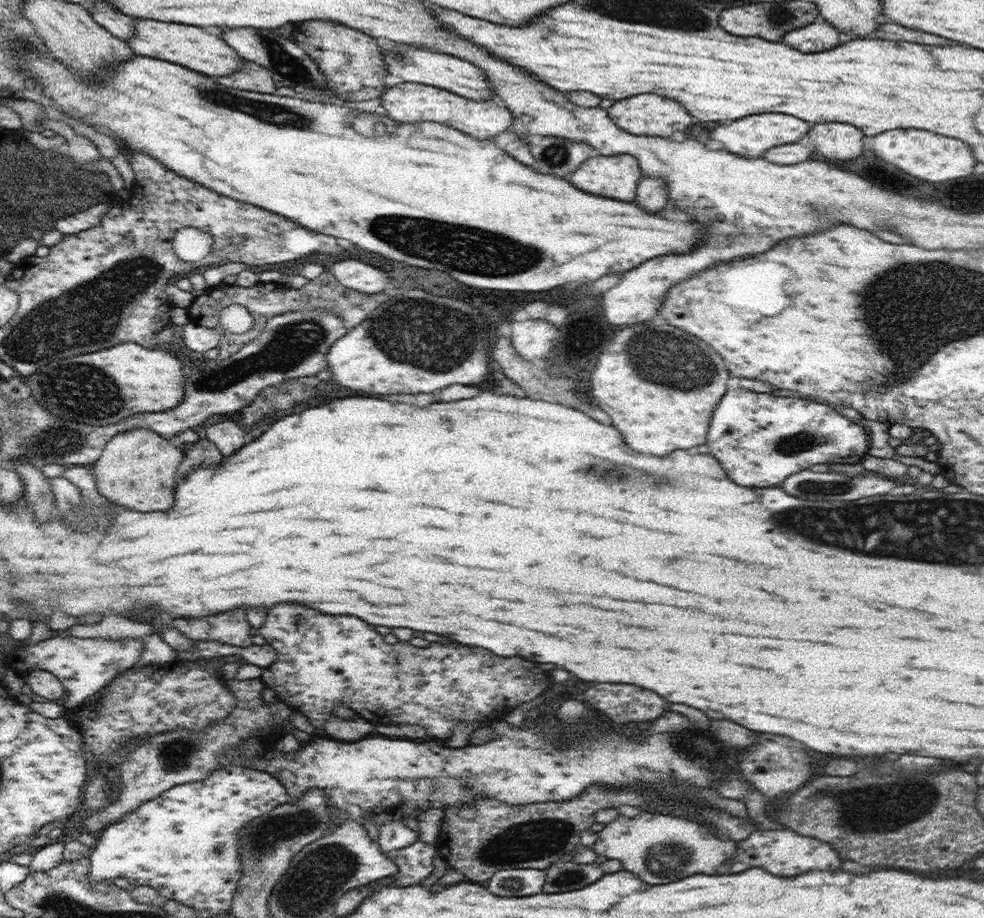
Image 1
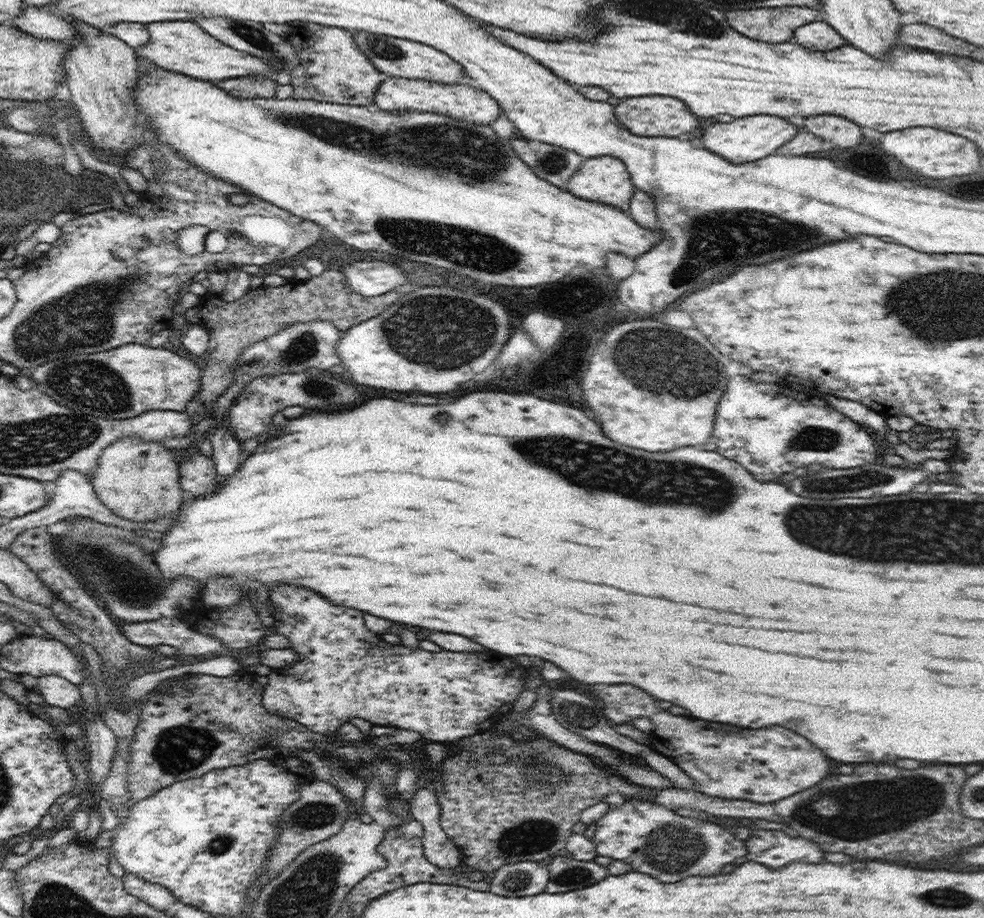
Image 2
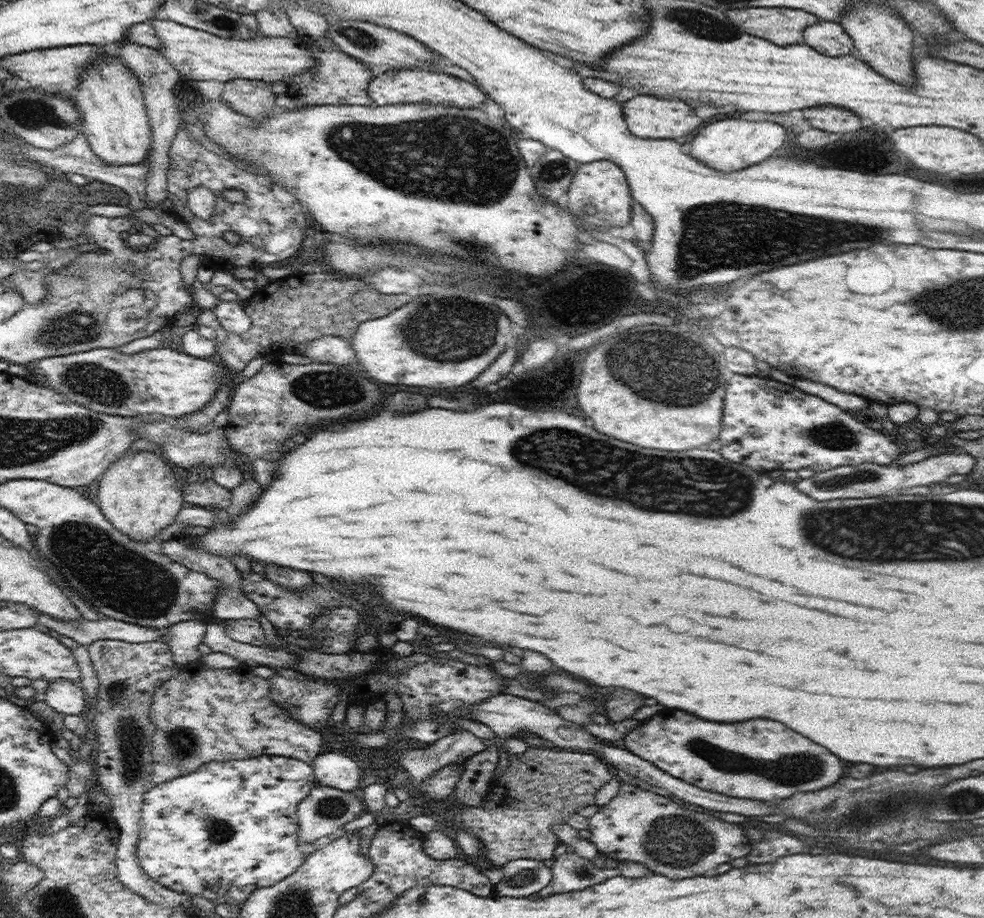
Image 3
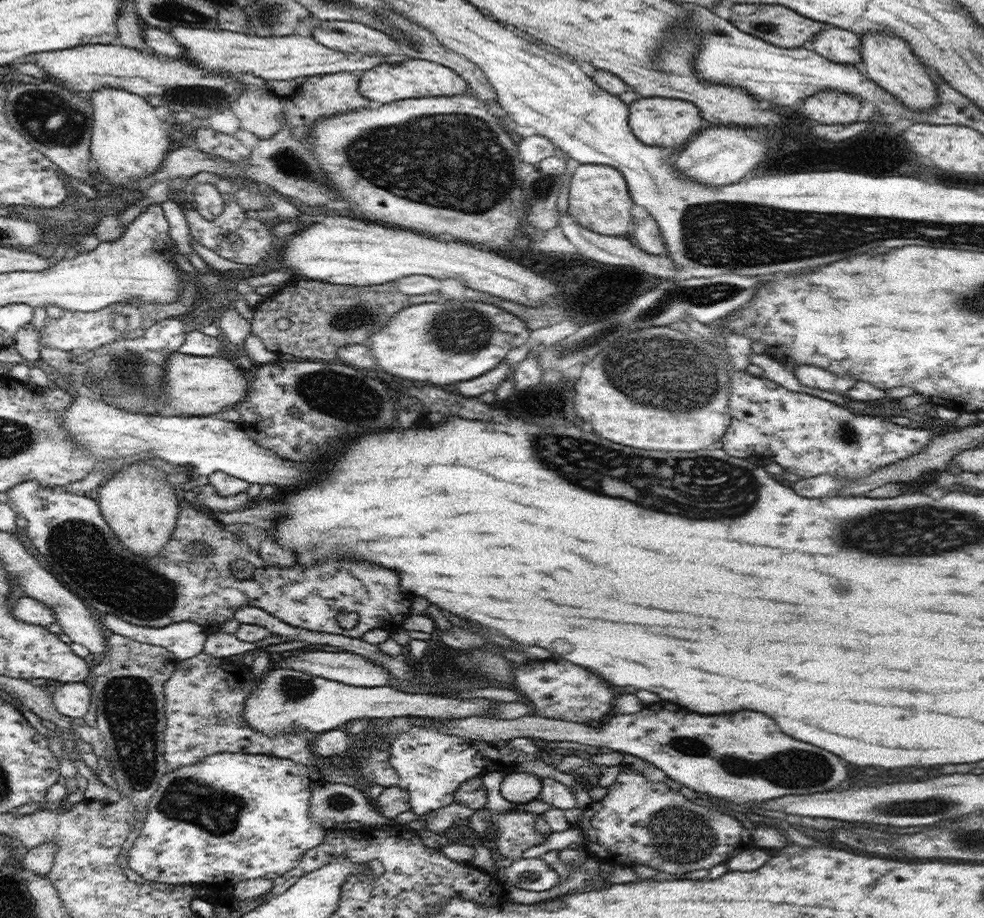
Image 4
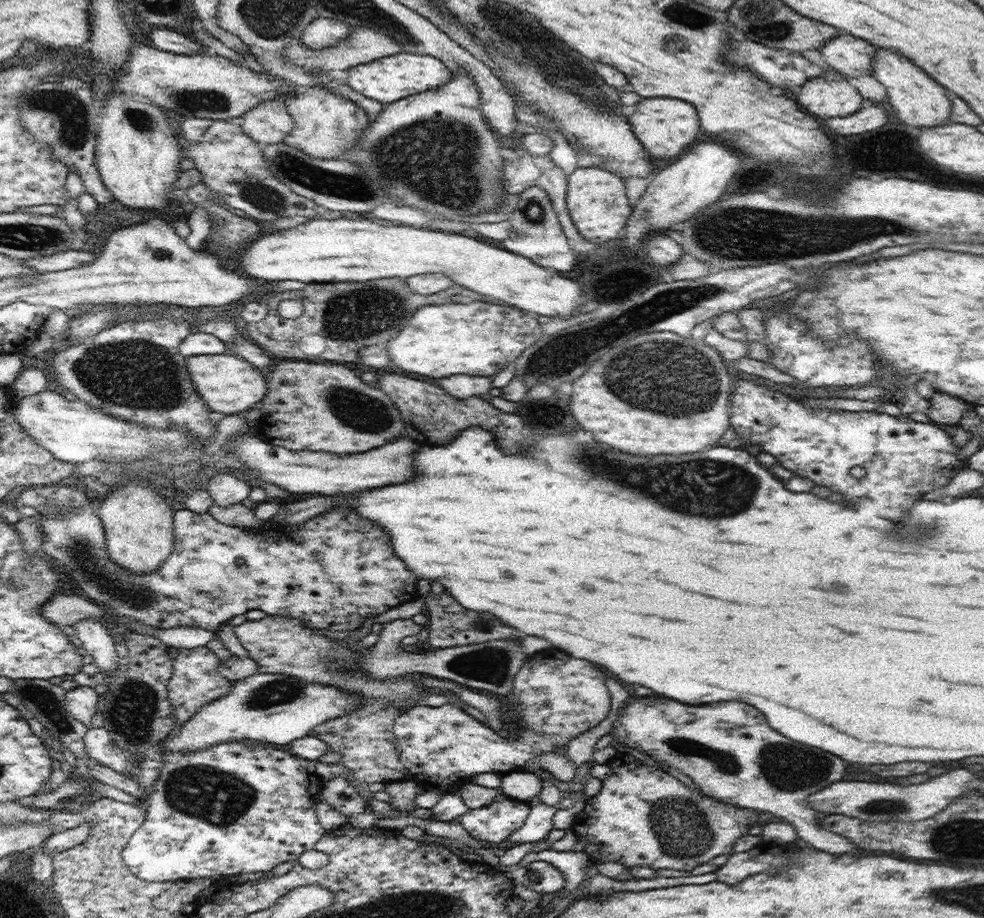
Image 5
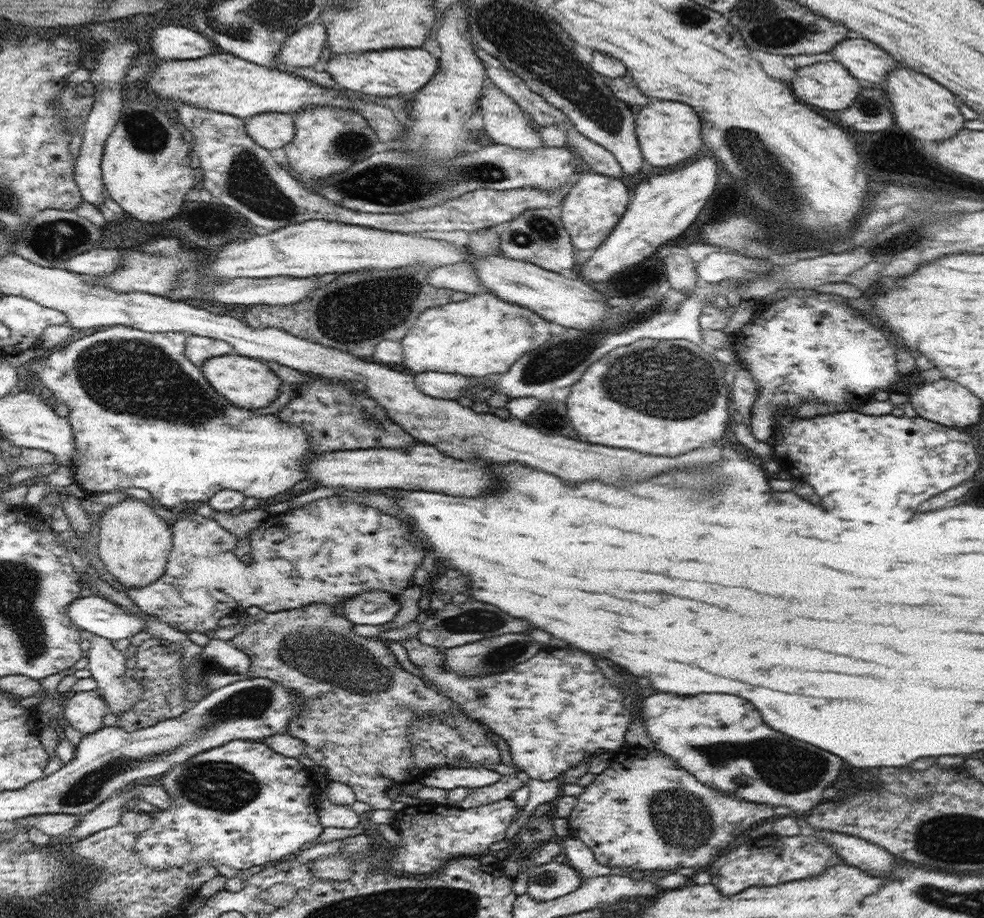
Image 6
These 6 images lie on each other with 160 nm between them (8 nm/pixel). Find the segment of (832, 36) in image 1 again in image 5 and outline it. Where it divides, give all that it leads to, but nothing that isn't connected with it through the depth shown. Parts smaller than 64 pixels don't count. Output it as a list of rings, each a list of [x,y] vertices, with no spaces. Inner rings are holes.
[[[848,34],[831,38],[821,48],[822,58],[846,78],[872,75],[876,47],[863,38]]]

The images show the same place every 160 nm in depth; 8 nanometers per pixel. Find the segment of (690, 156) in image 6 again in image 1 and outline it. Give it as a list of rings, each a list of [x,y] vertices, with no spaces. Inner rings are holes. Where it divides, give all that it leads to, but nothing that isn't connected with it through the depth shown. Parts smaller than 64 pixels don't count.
[[[638,94],[624,98],[608,108],[608,116],[630,134],[670,136],[676,130],[684,130],[692,124],[692,116],[686,108],[674,100],[658,94]]]

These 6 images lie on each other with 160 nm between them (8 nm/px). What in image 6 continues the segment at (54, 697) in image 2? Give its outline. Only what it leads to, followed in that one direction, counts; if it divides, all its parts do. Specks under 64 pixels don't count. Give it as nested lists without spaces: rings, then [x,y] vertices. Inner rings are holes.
[[[97,690],[76,692],[64,702],[64,705],[65,717],[74,729],[92,734],[104,726],[102,718],[105,716],[106,702]]]

